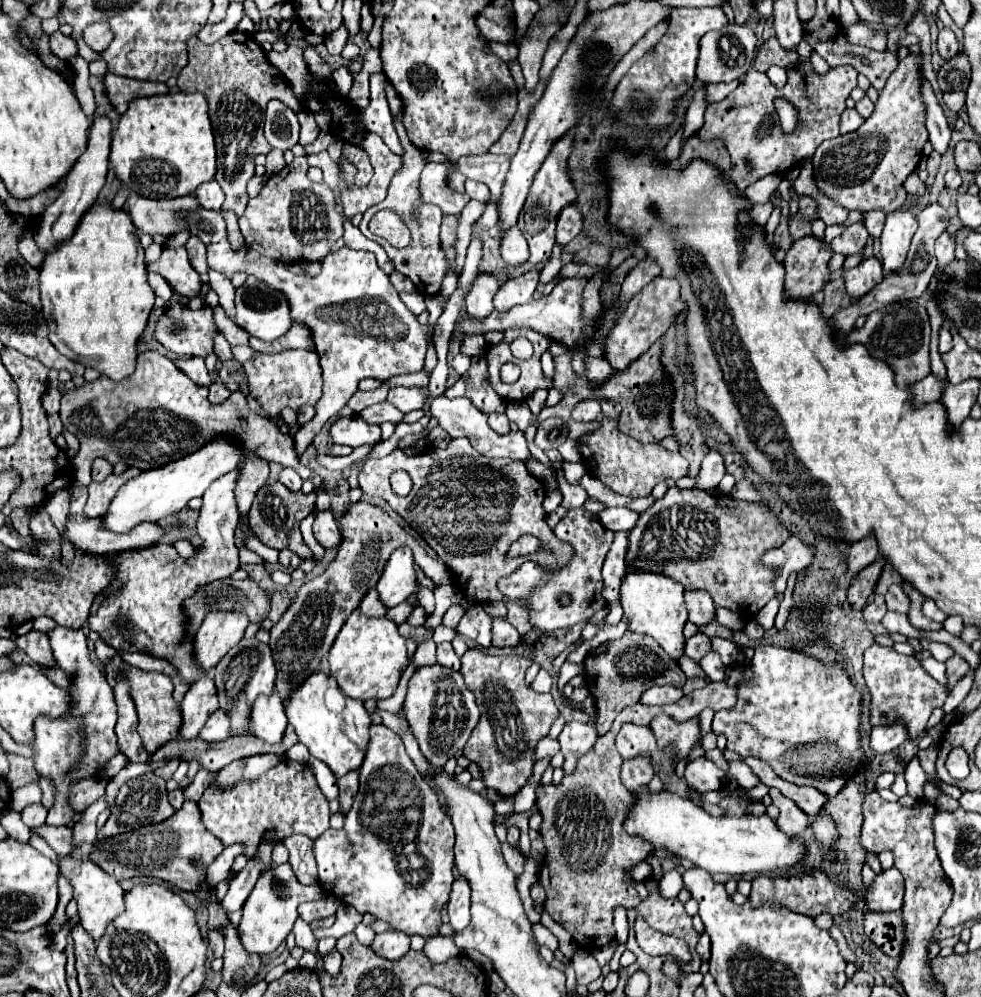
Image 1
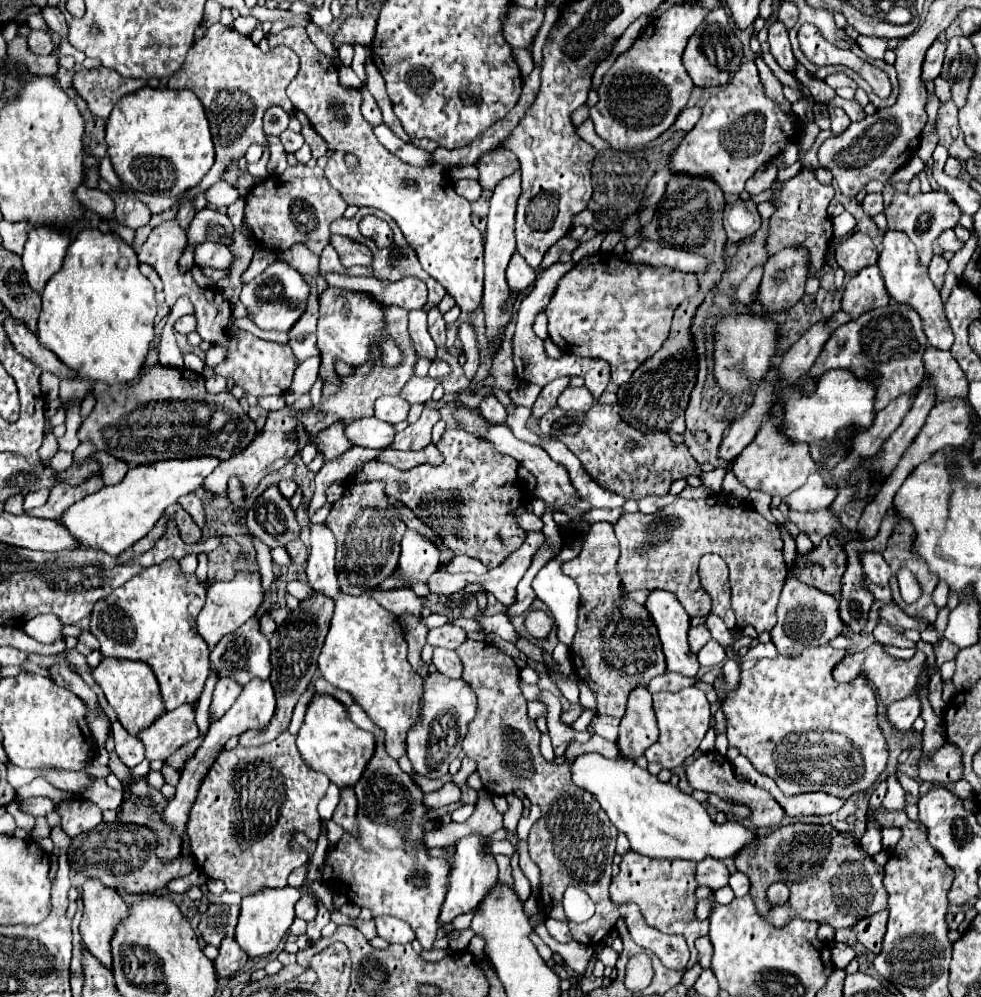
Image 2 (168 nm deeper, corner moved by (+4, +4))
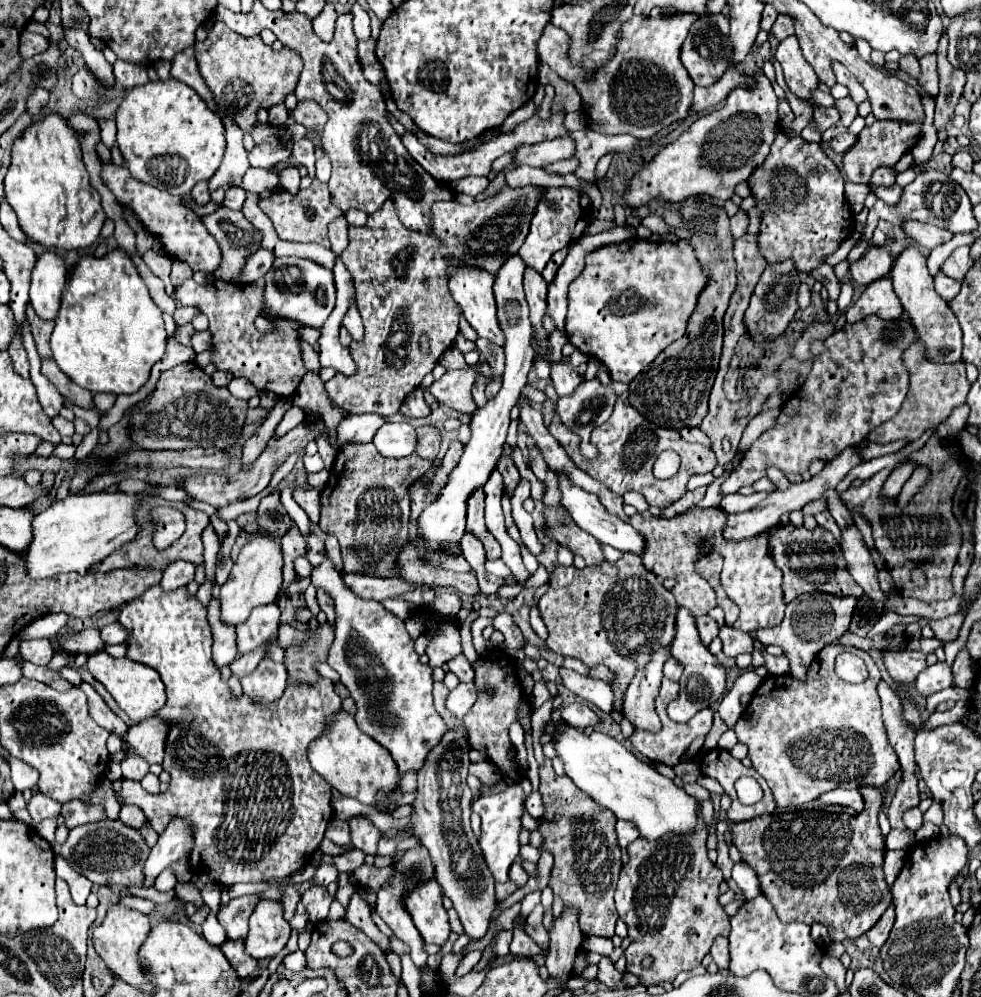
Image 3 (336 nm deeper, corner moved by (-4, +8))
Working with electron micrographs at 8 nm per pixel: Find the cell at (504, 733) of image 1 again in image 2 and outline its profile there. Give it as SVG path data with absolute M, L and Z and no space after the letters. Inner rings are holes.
M468 639L464 645L458 647L456 651L464 663L464 673L462 679L474 689L476 697L478 697L478 707L476 707L476 717L468 723L468 733L462 741L462 749L464 753L474 759L478 763L478 773L482 777L482 785L486 791L500 795L500 789L520 789L532 803L540 805L542 809L542 817L540 821L530 829L528 835L528 851L530 851L530 859L538 865L540 869L540 901L544 907L544 913L552 919L558 921L566 921L564 917L564 909L562 909L562 895L566 891L566 887L576 885L582 887L590 899L596 905L596 913L592 915L592 919L588 919L586 923L568 923L572 937L582 943L582 945L598 945L602 943L608 933L614 929L618 915L626 919L628 927L630 927L630 935L632 939L642 945L646 951L652 951L654 955L660 957L660 961L668 967L668 969L686 969L690 951L688 945L684 941L684 937L680 935L664 935L660 931L654 931L650 925L646 925L646 921L642 919L640 911L636 905L622 905L622 907L614 907L610 897L608 897L608 887L610 887L610 873L612 873L612 857L614 857L614 845L616 845L616 827L608 821L608 815L604 815L604 811L600 809L596 797L592 797L588 791L578 789L572 781L570 781L570 765L574 757L586 753L586 751L598 751L604 757L618 757L618 747L616 743L592 735L585 743L573 742L566 749L566 761L562 765L550 763L540 755L540 731L536 727L536 723L528 717L526 713L526 699L520 691L520 669L514 665L514 659L508 657L506 653L502 653L500 649L496 649L494 645L488 645L484 641L472 641Z

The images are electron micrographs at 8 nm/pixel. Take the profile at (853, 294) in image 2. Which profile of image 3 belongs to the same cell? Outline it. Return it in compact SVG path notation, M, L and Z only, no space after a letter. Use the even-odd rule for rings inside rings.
M880 277L864 287L858 301L854 301L854 305L846 311L848 323L856 323L868 315L878 315L884 319L896 319L902 315L902 305L892 289L890 277Z

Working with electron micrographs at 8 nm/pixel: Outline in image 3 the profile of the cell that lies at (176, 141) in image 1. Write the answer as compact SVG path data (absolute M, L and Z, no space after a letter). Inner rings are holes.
M176 79L132 87L116 111L116 125L118 149L132 177L170 195L188 195L198 181L208 181L226 151L222 119L192 87Z

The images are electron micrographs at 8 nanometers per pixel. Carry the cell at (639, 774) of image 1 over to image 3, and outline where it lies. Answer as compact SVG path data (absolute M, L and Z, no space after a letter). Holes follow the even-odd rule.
M670 647L652 653L652 661L640 669L640 673L636 673L626 691L624 717L632 723L634 729L650 733L658 733L662 729L660 717L656 713L656 697L662 683L662 665L668 657Z

